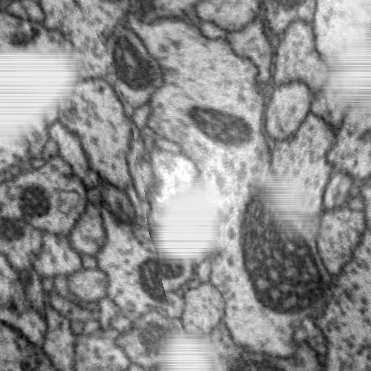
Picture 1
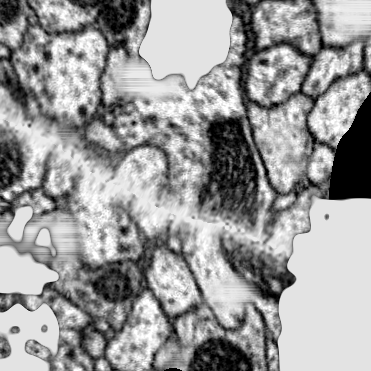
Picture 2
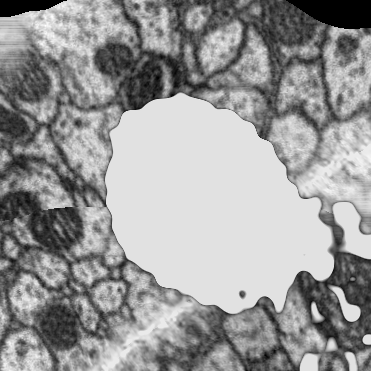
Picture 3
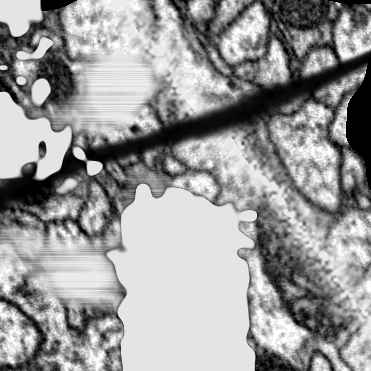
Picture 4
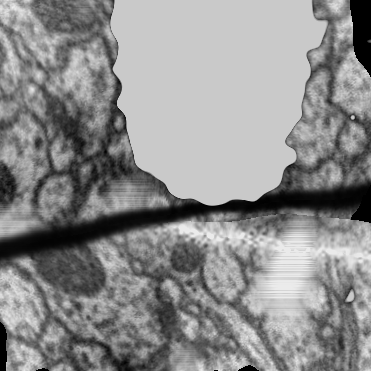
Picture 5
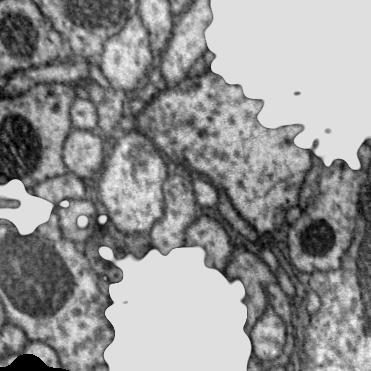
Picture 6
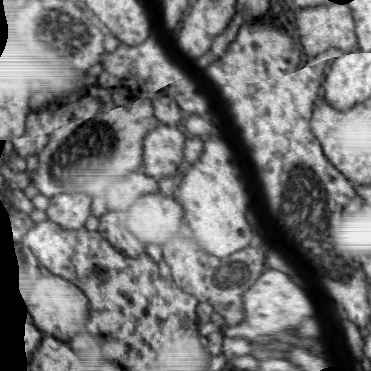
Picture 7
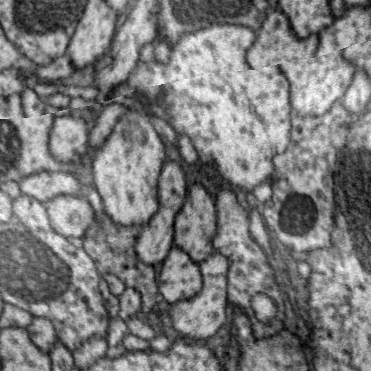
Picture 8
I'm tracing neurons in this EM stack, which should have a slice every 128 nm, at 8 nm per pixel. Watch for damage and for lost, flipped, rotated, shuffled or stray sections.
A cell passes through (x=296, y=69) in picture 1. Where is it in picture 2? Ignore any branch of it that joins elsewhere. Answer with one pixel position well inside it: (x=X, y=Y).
(x=280, y=21)

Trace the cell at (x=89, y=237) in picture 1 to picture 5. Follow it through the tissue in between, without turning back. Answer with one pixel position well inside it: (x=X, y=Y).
(x=57, y=191)

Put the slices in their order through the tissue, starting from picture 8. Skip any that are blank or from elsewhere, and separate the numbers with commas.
8, 6, 5, 7, 2, 3, 4, 1

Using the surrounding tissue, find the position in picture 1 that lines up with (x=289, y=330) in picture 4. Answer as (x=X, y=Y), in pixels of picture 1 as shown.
(x=264, y=308)

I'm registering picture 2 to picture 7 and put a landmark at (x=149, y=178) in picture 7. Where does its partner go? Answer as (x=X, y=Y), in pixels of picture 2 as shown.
(x=52, y=191)

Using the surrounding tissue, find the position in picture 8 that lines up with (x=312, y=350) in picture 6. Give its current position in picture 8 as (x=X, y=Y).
(x=315, y=326)

